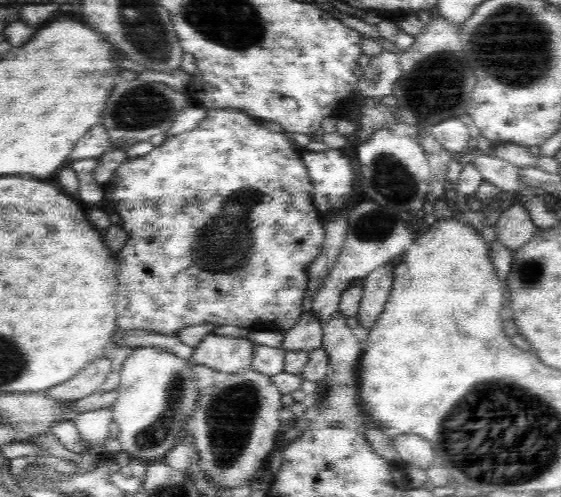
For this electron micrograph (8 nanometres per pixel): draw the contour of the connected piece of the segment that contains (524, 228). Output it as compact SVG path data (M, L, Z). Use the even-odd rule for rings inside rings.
M519 201L501 213L495 228L496 238L513 251L523 247L540 229Z

